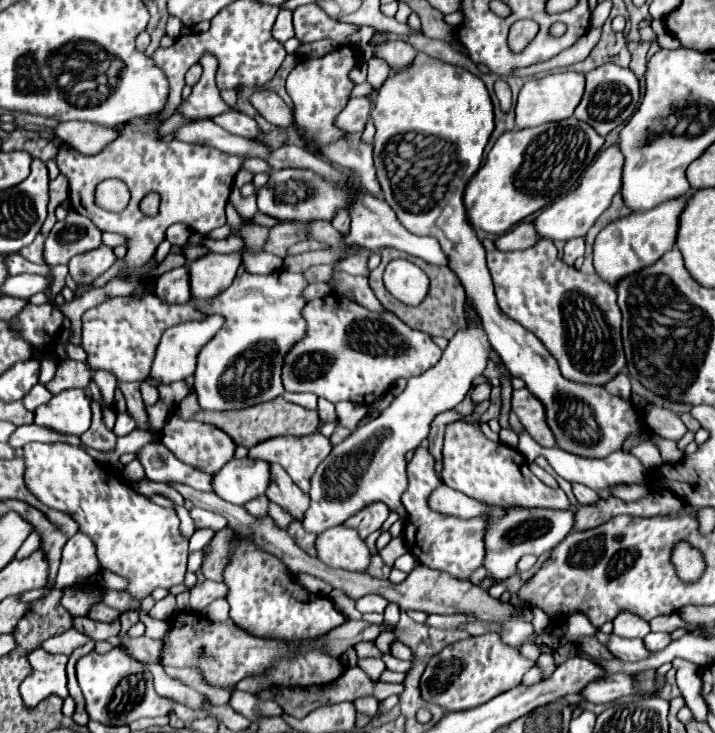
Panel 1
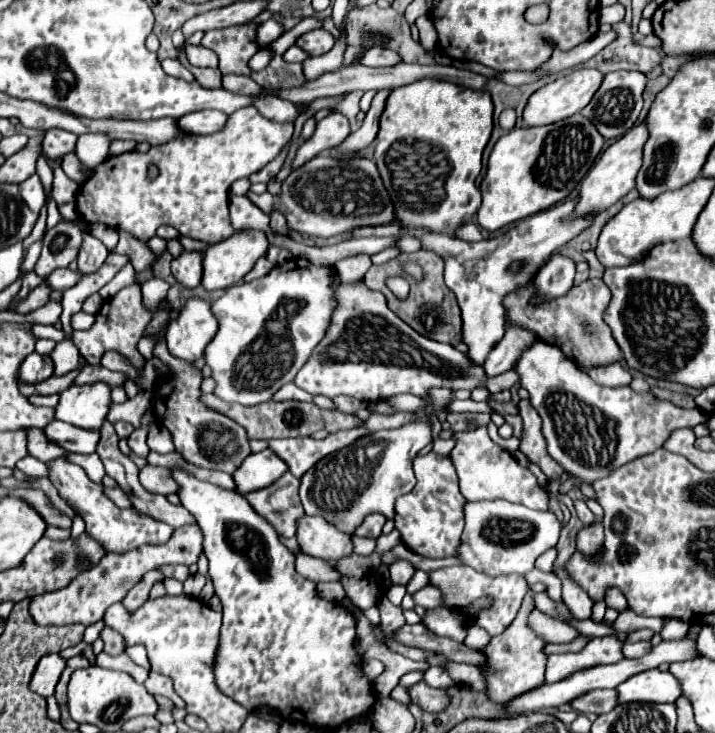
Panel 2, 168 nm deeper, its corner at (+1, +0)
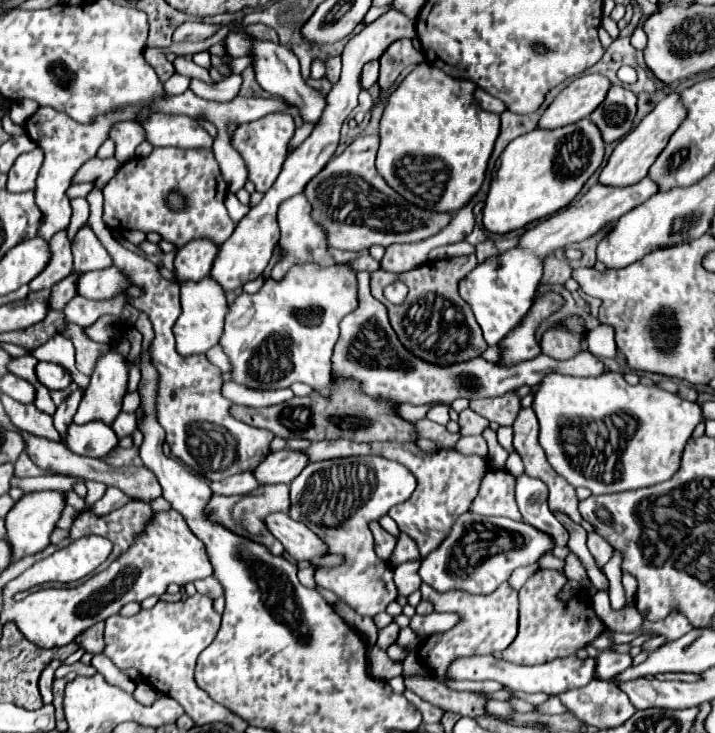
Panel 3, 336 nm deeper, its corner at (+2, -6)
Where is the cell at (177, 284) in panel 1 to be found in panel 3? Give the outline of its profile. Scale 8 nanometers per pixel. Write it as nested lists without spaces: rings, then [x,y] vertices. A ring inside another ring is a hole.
[[[194,239],[178,249],[174,259],[174,273],[180,283],[184,281],[198,281],[204,279],[210,269],[212,261],[218,253],[218,247],[208,239]]]

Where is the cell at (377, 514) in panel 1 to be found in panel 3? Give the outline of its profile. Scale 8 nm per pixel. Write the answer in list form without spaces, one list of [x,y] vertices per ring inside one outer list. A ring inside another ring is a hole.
[[[378,521],[370,523],[370,531],[374,535],[374,551],[380,555],[380,559],[388,559],[394,545],[396,545],[396,537],[392,537],[390,533],[386,533]]]

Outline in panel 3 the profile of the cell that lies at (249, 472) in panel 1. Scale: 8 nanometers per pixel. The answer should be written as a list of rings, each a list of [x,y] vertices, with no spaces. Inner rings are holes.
[[[282,449],[276,453],[270,453],[256,469],[254,477],[260,485],[274,485],[274,483],[292,483],[294,477],[300,475],[300,471],[308,465],[308,457],[300,451]]]

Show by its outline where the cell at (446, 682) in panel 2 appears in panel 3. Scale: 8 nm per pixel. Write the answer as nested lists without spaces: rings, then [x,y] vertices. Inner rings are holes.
[[[488,699],[486,701],[486,711],[490,715],[502,715],[502,717],[510,717],[512,715],[512,709],[506,701],[494,701],[494,699]]]

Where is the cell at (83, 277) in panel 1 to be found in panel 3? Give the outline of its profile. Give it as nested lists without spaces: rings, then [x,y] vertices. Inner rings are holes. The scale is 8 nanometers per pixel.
[[[82,227],[76,233],[76,239],[72,243],[72,255],[74,255],[74,271],[94,271],[94,269],[106,269],[112,265],[112,259],[108,251],[102,247],[94,231],[90,227]]]

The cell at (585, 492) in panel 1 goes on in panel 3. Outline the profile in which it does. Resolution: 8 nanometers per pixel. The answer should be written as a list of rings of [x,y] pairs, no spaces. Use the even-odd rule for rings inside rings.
[[[590,531],[590,533],[588,533],[588,549],[590,549],[590,553],[594,555],[598,567],[606,565],[606,561],[608,561],[608,559],[612,557],[612,553],[614,553],[614,549],[612,549],[596,531]]]

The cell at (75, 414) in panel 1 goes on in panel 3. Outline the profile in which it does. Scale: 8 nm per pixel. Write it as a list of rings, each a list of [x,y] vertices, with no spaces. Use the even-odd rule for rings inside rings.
[[[116,351],[100,357],[72,421],[76,425],[84,425],[90,421],[102,421],[106,425],[112,425],[112,421],[120,413],[126,383],[128,367],[124,363],[124,357]]]

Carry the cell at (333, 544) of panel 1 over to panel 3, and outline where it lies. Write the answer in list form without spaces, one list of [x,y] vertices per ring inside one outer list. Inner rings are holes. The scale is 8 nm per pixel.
[[[286,513],[268,515],[266,525],[272,535],[286,547],[286,553],[296,561],[310,561],[328,553],[328,545],[324,543],[324,539],[314,535],[310,527],[304,527],[304,523],[290,519],[290,515]]]

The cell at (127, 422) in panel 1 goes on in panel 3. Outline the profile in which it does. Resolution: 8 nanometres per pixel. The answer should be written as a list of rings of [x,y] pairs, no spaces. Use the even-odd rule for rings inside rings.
[[[120,413],[120,415],[116,417],[116,421],[112,423],[112,429],[114,429],[114,433],[118,435],[118,439],[124,439],[124,437],[132,435],[132,431],[134,431],[136,427],[138,427],[138,423],[136,423],[134,413]]]

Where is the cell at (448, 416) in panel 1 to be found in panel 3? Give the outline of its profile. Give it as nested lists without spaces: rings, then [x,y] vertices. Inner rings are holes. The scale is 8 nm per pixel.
[[[472,409],[462,411],[458,423],[460,423],[460,435],[462,437],[466,437],[466,435],[482,435],[484,429],[488,429],[488,419],[474,413]]]

